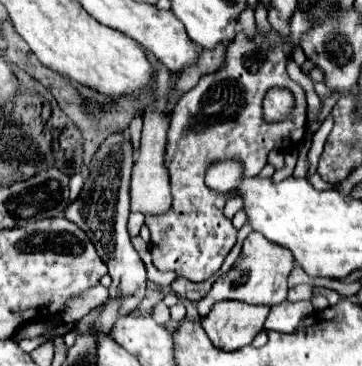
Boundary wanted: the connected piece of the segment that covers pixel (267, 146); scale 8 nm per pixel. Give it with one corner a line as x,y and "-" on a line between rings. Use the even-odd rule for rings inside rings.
270,31
268,37
256,35
256,39
238,33
226,49
224,69
202,75
198,85
176,103
170,115
164,151
172,205
162,215
146,215
146,225
152,233
152,263
160,271
176,271
190,281
206,281
220,269
224,257
236,243
236,229
232,221
222,215
228,197
204,185
204,173
210,163
240,159
246,177
254,177
266,165
266,157
272,149
284,151
290,145
300,145
306,133
306,95
286,73
288,55
290,45
276,31
-
274,87
286,87
294,95
294,115
282,123
266,123
262,115
264,95

